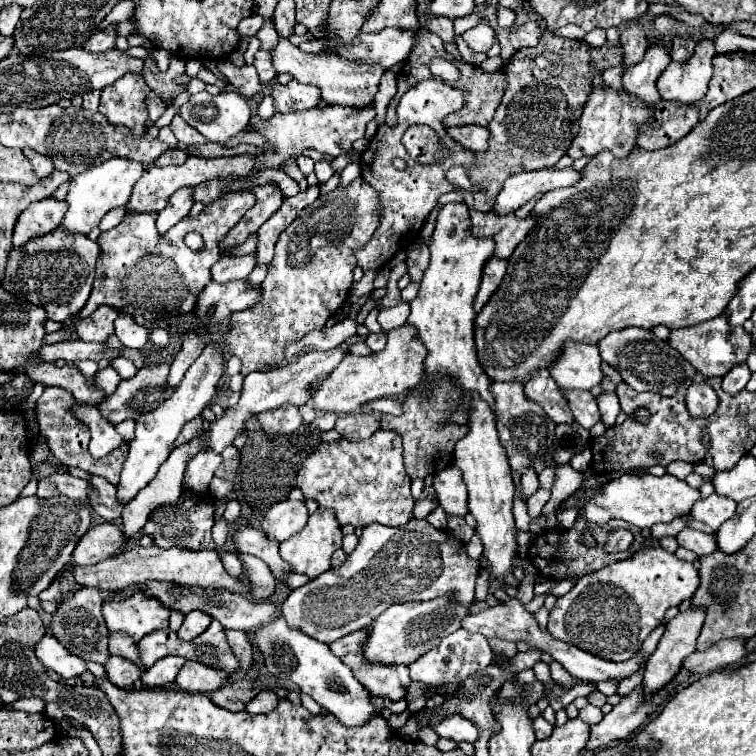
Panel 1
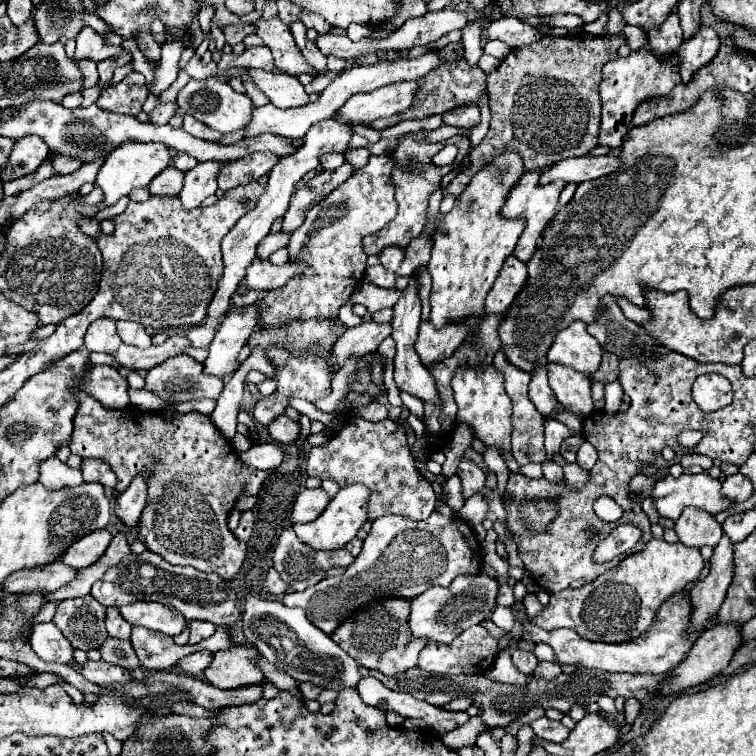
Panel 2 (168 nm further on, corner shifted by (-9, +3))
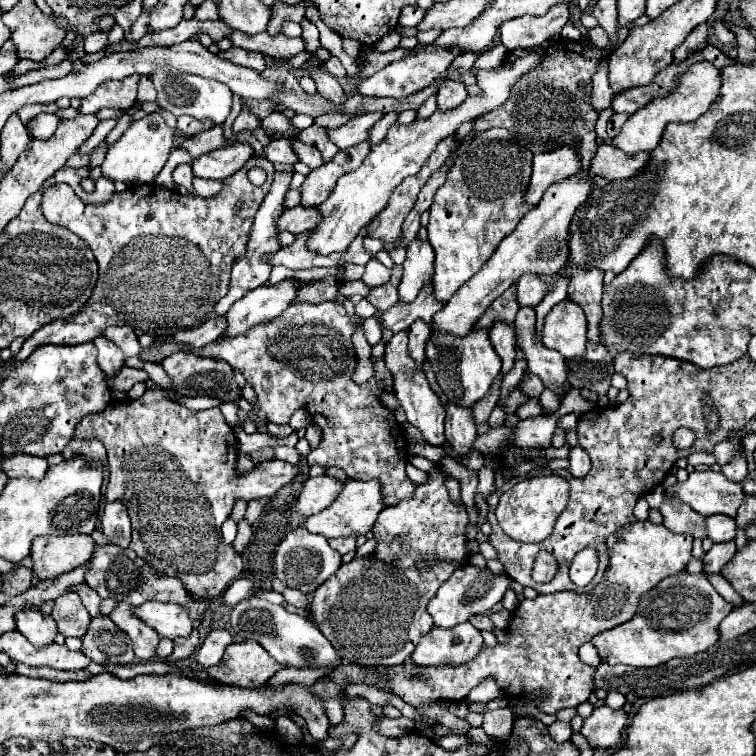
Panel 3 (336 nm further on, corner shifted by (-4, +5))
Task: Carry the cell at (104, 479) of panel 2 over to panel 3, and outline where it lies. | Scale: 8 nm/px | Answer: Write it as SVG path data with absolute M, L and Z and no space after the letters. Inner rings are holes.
M72 439L70 445L62 451L62 455L68 461L76 459L76 457L82 457L86 463L98 463L98 465L106 463L106 451L100 445L100 441L96 441L96 439L92 439L92 441Z

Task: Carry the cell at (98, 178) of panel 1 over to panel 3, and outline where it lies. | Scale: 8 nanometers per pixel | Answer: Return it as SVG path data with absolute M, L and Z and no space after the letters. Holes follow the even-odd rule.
M148 115L132 123L132 127L114 143L102 163L102 175L110 181L140 181L140 183L154 183L156 175L162 171L170 151L172 151L172 137L174 131L164 123L162 115Z

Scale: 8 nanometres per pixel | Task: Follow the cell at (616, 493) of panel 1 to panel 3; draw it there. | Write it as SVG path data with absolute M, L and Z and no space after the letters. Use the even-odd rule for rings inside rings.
M692 471L686 481L676 481L666 489L666 499L678 499L688 503L702 515L724 513L734 517L746 495L740 483L728 481L720 471Z

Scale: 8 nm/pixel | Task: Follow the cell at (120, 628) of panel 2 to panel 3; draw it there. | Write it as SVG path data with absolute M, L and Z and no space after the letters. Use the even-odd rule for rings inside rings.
M78 585L76 593L82 597L82 603L84 603L84 607L88 609L88 613L90 613L92 617L102 615L102 613L100 613L100 603L102 603L102 599L96 595L94 589L90 589L88 585Z

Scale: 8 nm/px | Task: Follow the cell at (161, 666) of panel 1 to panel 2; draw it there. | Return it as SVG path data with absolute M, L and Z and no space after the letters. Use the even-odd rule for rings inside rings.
M197 651L197 653L191 653L187 657L183 657L179 661L179 667L183 669L183 673L187 675L193 675L193 677L201 677L203 671L211 665L213 661L213 653L211 651Z

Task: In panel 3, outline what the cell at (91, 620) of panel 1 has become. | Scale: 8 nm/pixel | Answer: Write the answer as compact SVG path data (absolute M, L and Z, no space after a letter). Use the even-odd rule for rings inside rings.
M68 593L68 595L62 595L60 599L56 599L50 615L58 623L58 631L64 637L82 639L84 631L88 631L90 615L88 615L86 607L82 605L82 599L78 593Z

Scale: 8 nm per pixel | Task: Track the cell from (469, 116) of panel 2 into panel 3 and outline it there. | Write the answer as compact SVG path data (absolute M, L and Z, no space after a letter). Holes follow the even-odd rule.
M444 81L436 101L438 101L438 109L440 111L450 111L456 109L460 103L464 103L464 99L468 99L468 91L464 87L464 83L454 83L454 81Z

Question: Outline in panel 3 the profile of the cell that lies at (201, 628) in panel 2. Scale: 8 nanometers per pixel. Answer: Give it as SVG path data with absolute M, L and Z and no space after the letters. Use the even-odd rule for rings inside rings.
M198 629L192 631L192 635L188 637L180 637L180 639L174 639L174 651L172 651L172 659L178 661L178 659L186 659L188 655L194 653L196 645L198 645Z

